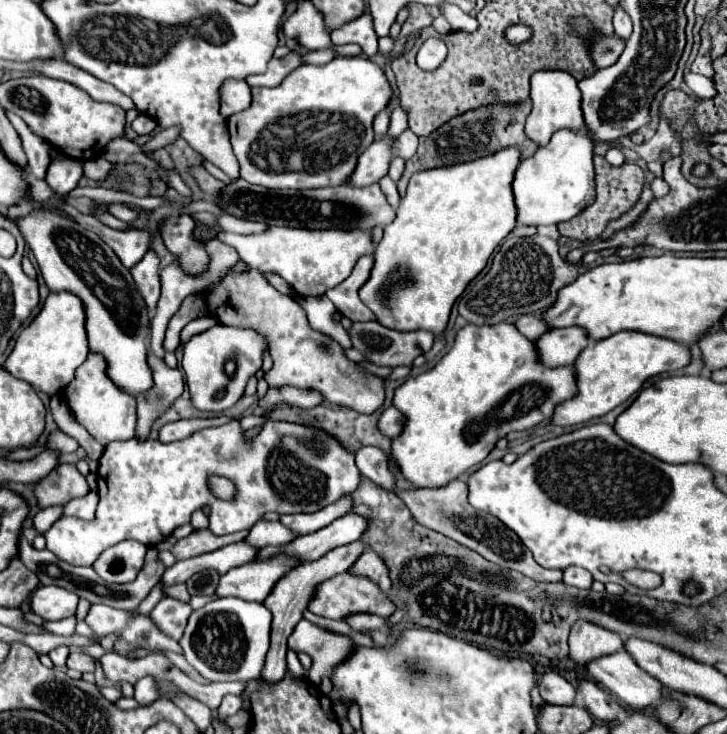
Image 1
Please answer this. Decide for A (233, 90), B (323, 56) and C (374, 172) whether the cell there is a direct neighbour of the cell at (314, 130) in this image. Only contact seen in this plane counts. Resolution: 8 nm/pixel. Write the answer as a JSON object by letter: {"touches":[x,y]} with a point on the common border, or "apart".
{"A":{"touches":[245,108]},"B":{"touches":[320,64]},"C":{"touches":[358,159]}}

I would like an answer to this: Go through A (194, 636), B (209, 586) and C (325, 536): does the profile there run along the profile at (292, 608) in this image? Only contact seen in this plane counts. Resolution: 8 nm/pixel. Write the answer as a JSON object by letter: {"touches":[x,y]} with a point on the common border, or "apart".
{"A":{"touches":[269,642]},"B":"apart","C":{"touches":[331,549]}}

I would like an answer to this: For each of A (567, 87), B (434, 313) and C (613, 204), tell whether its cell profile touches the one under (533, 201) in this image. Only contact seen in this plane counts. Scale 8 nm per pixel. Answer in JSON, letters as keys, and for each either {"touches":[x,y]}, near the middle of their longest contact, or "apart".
{"A":{"touches":[560,129]},"B":{"touches":[513,193]},"C":{"touches":[594,194]}}

